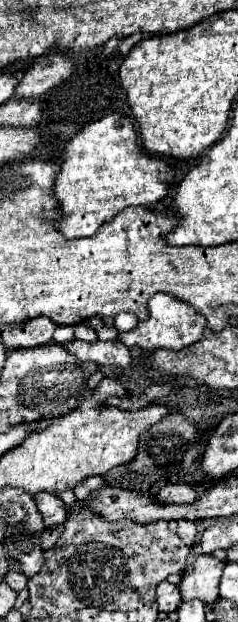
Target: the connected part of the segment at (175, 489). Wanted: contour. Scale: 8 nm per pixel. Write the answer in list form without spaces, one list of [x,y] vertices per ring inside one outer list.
[[[165,485],[153,499],[159,505],[193,503],[195,501],[195,491],[191,487],[187,487],[187,485]]]

